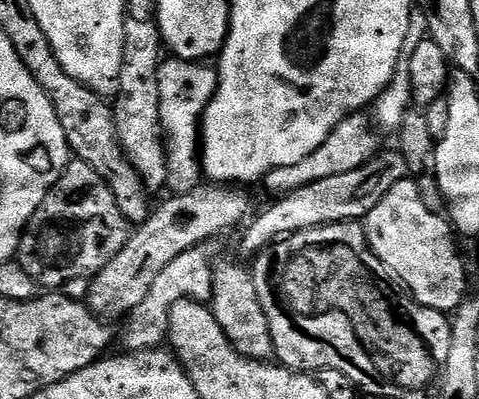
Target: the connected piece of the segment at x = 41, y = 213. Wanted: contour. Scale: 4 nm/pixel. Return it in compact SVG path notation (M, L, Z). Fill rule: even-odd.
M73 160L65 167L60 180L49 189L35 216L31 216L25 233L21 235L16 261L20 262L23 268L27 268L27 273L35 279L38 287L60 288L67 280L75 277L92 279L100 273L128 244L130 235L131 224L123 216L123 212L119 212L119 204L109 185L99 176L99 172L95 172L95 168L91 168L91 164Z

